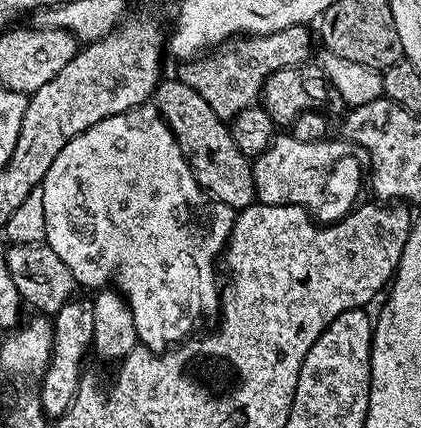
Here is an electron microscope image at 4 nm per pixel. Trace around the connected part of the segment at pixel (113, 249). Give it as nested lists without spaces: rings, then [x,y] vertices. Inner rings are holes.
[[[147,101],[141,107],[134,107],[119,115],[108,117],[96,125],[92,125],[84,133],[72,137],[60,153],[56,153],[56,161],[48,169],[41,188],[42,200],[44,201],[44,225],[46,226],[46,246],[72,269],[72,277],[75,284],[93,289],[102,289],[113,284],[124,296],[128,309],[132,309],[132,321],[136,321],[136,333],[141,346],[156,352],[163,352],[171,345],[177,345],[191,334],[190,331],[198,323],[201,315],[210,315],[220,307],[220,283],[214,280],[214,255],[221,256],[228,240],[230,230],[234,227],[235,208],[224,205],[219,199],[212,198],[206,190],[196,181],[194,171],[190,163],[182,156],[182,150],[178,139],[172,133],[172,129],[166,123],[166,118],[158,110],[153,102]]]

